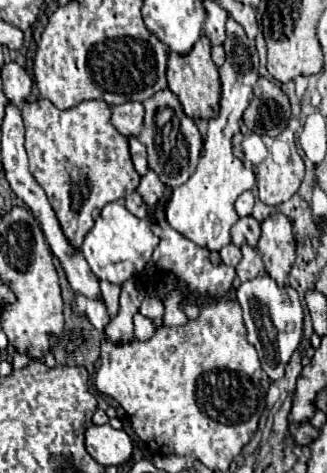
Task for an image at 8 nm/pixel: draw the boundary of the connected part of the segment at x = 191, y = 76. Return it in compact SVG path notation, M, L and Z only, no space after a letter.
M201 36L197 44L193 46L193 52L189 56L173 56L169 54L167 64L167 82L169 90L179 98L183 112L189 118L213 118L219 112L219 98L221 98L221 80L219 70L211 60L211 44L207 36Z

